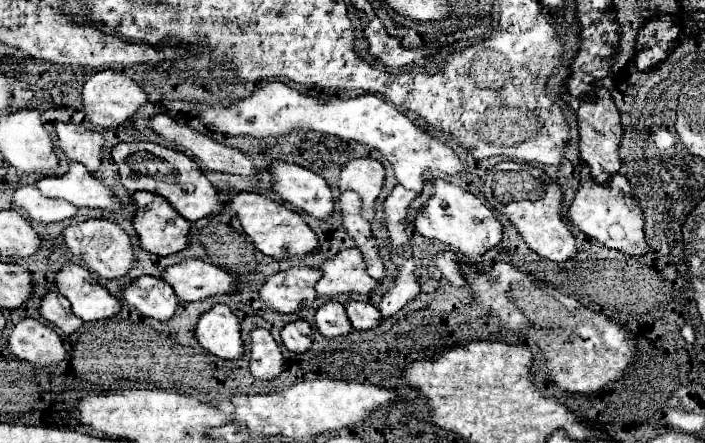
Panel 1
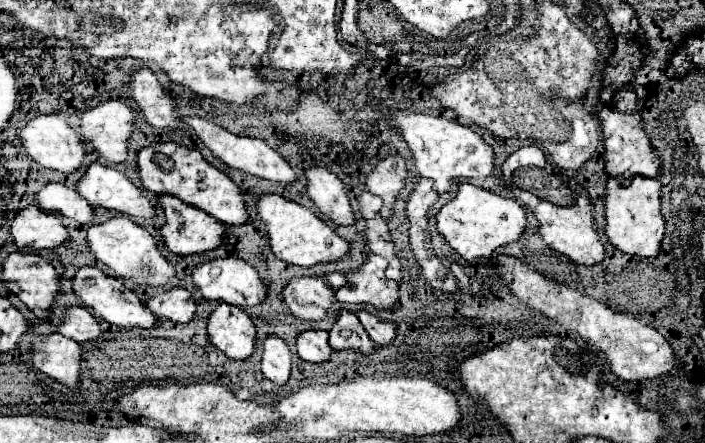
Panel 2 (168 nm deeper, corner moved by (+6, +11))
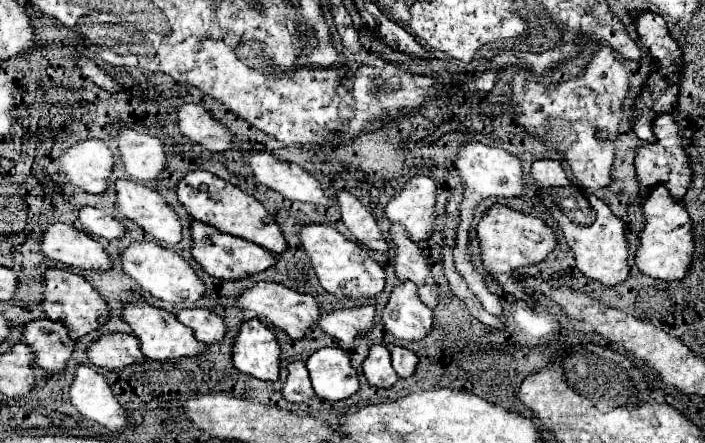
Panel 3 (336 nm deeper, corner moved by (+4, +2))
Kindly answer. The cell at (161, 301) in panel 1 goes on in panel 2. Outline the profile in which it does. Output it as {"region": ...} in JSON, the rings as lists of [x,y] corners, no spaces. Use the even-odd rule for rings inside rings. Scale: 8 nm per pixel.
{"region":[[[180,286],[170,288],[170,290],[150,298],[146,302],[146,306],[156,316],[168,318],[174,322],[188,322],[188,320],[192,320],[194,312],[196,312],[196,304],[194,304],[192,294]]]}

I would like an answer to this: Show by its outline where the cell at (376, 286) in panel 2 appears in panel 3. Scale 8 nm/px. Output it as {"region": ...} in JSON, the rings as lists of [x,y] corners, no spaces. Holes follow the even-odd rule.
{"region":[[[402,283],[400,287],[396,287],[390,295],[390,303],[388,307],[380,313],[382,323],[386,325],[386,329],[398,337],[398,339],[406,339],[406,341],[422,341],[434,327],[434,311],[420,301],[418,295],[418,287],[412,283]]]}

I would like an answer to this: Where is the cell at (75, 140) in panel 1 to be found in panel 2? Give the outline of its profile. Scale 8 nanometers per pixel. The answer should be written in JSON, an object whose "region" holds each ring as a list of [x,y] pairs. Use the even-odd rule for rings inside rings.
{"region":[[[104,100],[82,114],[80,136],[88,148],[110,162],[126,160],[126,140],[134,128],[136,112],[122,100]]]}

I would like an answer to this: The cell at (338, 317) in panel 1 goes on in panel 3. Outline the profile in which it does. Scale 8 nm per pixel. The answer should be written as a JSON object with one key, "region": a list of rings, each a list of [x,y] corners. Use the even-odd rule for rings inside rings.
{"region":[[[374,345],[370,349],[370,355],[362,363],[362,373],[370,385],[380,389],[388,389],[398,381],[398,375],[390,365],[390,353],[384,345]]]}

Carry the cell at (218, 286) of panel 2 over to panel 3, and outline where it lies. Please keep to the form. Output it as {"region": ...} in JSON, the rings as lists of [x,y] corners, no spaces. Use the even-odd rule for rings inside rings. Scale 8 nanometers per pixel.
{"region":[[[258,283],[256,287],[252,287],[252,289],[244,291],[244,295],[240,295],[236,299],[236,305],[242,307],[244,311],[252,311],[262,321],[268,321],[274,327],[286,331],[292,339],[306,337],[316,327],[316,321],[320,317],[320,303],[314,297],[292,291],[292,289],[278,285],[278,283]]]}

